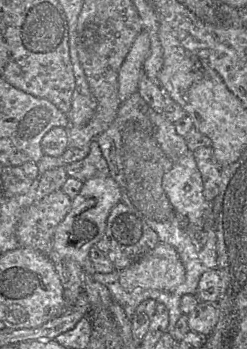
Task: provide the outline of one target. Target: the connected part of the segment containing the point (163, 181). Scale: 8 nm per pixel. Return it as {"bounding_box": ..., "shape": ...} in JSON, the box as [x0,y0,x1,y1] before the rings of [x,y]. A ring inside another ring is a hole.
{"bounding_box":[90,92,217,333],"shape":[[[138,92],[120,102],[115,119],[105,131],[96,137],[95,141],[107,161],[109,176],[119,185],[120,202],[128,206],[156,232],[159,242],[169,244],[176,250],[184,266],[185,277],[183,283],[170,292],[141,288],[127,291],[120,285],[120,271],[116,270],[106,274],[96,272],[90,277],[109,290],[113,302],[117,302],[122,307],[128,318],[132,316],[137,306],[146,299],[154,299],[156,302],[164,304],[169,314],[167,332],[170,333],[174,330],[178,319],[183,315],[180,309],[181,296],[184,294],[195,295],[200,276],[206,271],[215,270],[217,266],[212,203],[207,201],[203,195],[202,177],[193,151],[187,147],[184,137],[177,134],[175,124],[167,120],[162,113],[155,112]]]}

